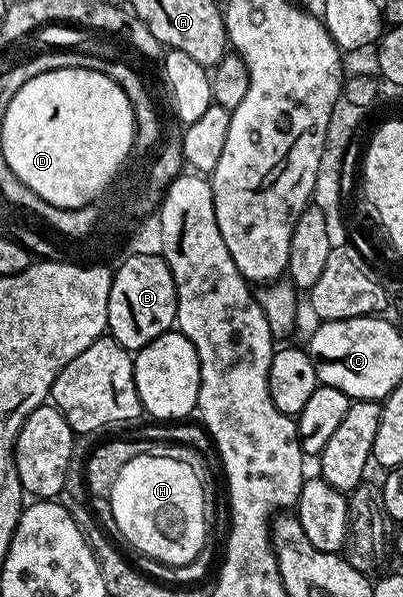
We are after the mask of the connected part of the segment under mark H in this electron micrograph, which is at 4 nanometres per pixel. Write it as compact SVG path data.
M142 455L138 459L130 459L130 463L118 471L118 479L114 479L110 498L112 521L117 531L138 552L164 565L190 564L203 551L204 540L208 537L208 521L204 518L204 485L200 477L197 470L186 467L186 463L178 463L178 459L158 455Z

